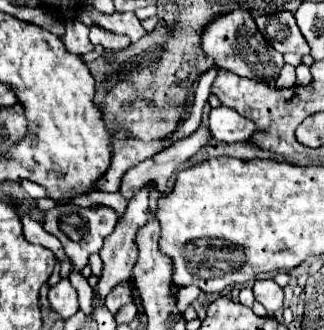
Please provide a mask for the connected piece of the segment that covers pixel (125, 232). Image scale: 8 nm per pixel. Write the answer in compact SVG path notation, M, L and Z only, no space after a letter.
M154 182L144 184L144 186L130 198L128 208L126 208L126 214L124 214L122 220L116 224L114 232L104 240L104 246L102 246L102 250L100 250L100 258L102 258L102 262L104 262L104 272L102 272L102 278L98 280L100 302L94 302L94 306L102 306L102 304L104 304L104 298L108 296L108 292L110 292L116 284L120 284L120 282L124 282L124 280L128 280L128 278L132 276L132 268L134 268L136 258L138 258L136 232L138 232L138 228L144 226L146 220L148 220L148 192L150 192L152 186L154 186Z

